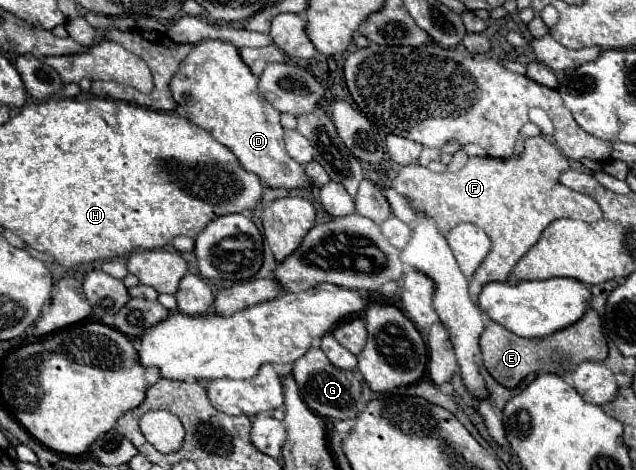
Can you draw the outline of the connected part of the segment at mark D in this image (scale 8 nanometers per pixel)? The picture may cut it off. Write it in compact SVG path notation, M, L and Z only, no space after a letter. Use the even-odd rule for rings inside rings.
M203 40L195 44L173 76L171 92L183 116L203 130L213 132L213 138L227 146L243 168L257 174L267 186L295 190L313 184L305 166L287 154L279 112L261 96L257 90L257 76L243 64L233 44L221 40Z

